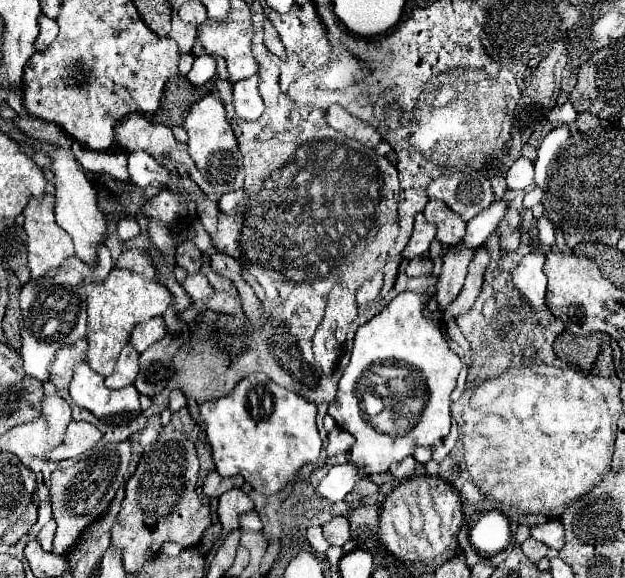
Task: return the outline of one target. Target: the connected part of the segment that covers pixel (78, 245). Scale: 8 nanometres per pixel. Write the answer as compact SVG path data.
M55 145L57 149L53 153L49 153L51 161L53 161L53 173L55 173L55 217L57 223L73 237L75 243L75 255L87 263L87 265L95 265L97 261L97 245L105 241L105 231L107 231L107 221L103 211L97 207L97 193L91 185L91 181L83 175L83 169L77 165L77 161L73 159L73 155L69 153L69 149Z

